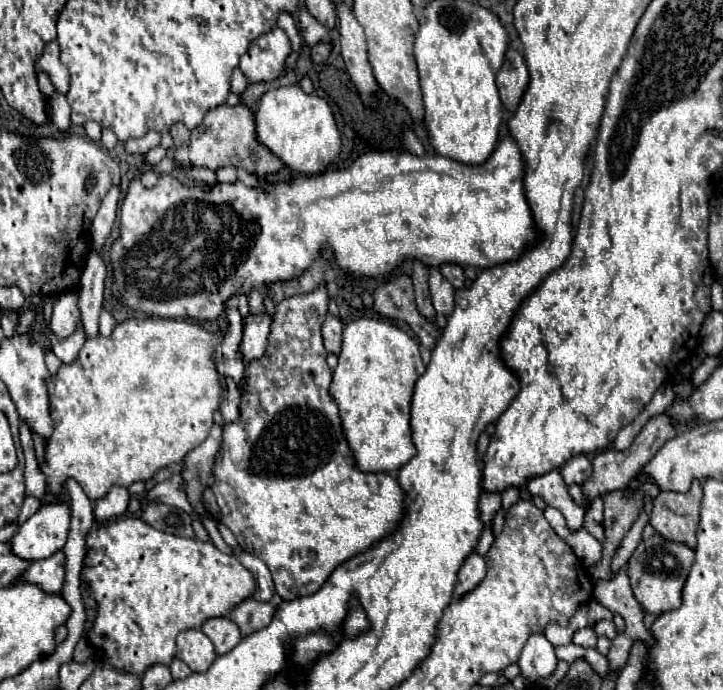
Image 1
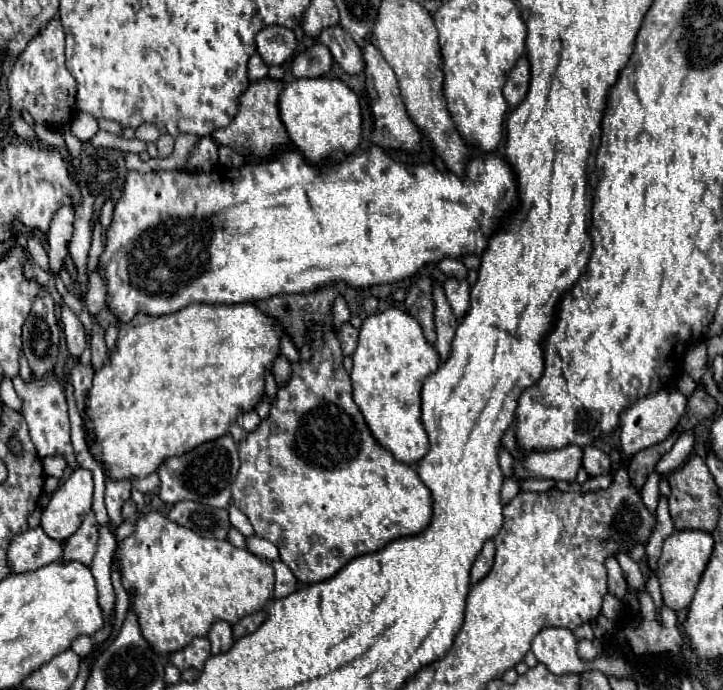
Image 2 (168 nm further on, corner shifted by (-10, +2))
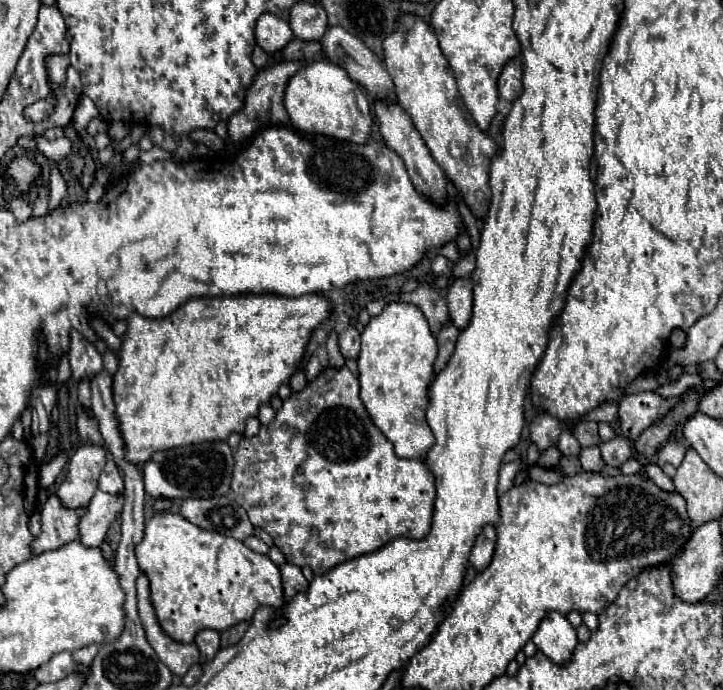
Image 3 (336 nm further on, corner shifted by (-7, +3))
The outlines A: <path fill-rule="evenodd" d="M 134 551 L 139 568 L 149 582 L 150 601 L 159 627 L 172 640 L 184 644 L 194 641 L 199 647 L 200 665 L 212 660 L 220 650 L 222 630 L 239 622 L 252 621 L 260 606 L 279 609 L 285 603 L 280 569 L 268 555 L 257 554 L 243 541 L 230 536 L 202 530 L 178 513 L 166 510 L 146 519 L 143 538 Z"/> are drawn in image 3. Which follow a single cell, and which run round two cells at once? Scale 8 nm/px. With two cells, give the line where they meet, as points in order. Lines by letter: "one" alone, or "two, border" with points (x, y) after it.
A: two, border (220, 632), (213, 627), (205, 627), (194, 640)

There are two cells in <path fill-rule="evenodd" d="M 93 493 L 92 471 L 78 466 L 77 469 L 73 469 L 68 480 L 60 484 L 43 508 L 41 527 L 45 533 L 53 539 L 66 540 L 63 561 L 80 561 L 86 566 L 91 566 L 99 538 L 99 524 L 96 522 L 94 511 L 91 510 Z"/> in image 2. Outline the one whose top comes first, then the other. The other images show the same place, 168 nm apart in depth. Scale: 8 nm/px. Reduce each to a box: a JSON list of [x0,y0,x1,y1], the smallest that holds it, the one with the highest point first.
[[41,467,94,540],[62,511,99,566]]

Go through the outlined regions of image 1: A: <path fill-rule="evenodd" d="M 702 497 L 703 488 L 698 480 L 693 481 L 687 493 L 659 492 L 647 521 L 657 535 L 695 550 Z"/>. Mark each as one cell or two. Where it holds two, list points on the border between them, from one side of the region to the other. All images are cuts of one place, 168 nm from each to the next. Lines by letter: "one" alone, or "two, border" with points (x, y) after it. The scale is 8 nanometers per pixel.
A: one

